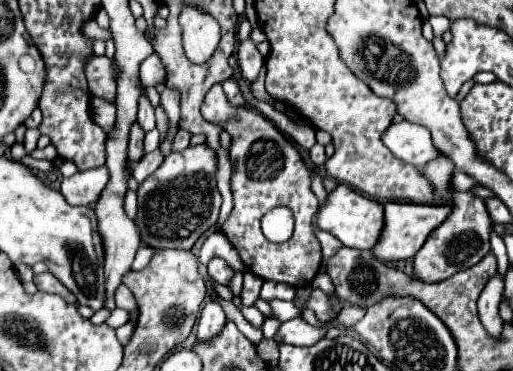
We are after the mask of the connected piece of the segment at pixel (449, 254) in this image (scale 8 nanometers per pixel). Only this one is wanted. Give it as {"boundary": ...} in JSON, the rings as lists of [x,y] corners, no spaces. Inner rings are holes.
{"boundary":[[[442,157],[442,161],[428,163],[422,173],[432,181],[436,199],[442,199],[444,203],[454,205],[452,215],[438,227],[434,233],[430,233],[428,241],[422,245],[422,249],[414,255],[414,275],[424,283],[438,283],[448,277],[452,277],[458,271],[464,271],[472,265],[476,265],[484,255],[490,251],[490,215],[486,211],[486,205],[482,199],[470,195],[470,193],[452,193],[450,191],[450,177],[454,173],[454,165]]]}

